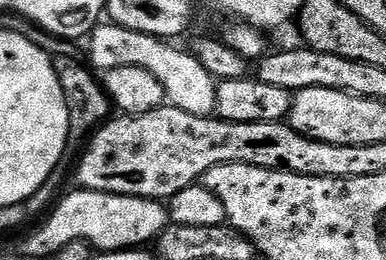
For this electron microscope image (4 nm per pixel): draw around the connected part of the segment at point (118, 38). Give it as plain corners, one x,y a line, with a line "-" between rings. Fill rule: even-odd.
112,23
98,24
89,34
87,41
88,44
91,43
89,61
96,70
106,73
115,67
143,67
144,70
151,71
155,79
162,83
166,102
172,108
200,117
212,117
216,114
218,82
204,70
192,52
177,49
164,38
131,31
127,27

